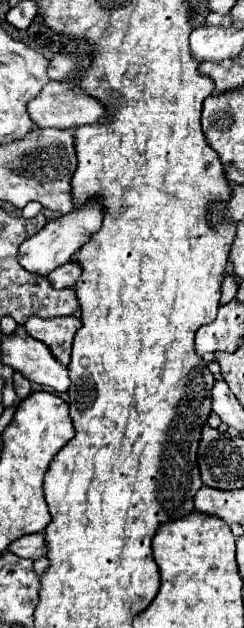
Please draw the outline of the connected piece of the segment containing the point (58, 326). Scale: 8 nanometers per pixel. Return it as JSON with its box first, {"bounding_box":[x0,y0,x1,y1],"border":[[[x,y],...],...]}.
{"bounding_box":[24,317,80,365],"border":[[[30,317],[24,327],[26,331],[46,343],[50,347],[50,351],[54,353],[54,357],[62,363],[68,365],[70,363],[70,349],[72,349],[72,339],[76,329],[80,327],[80,319],[78,317],[56,317],[56,319],[40,319],[40,317]]]}

